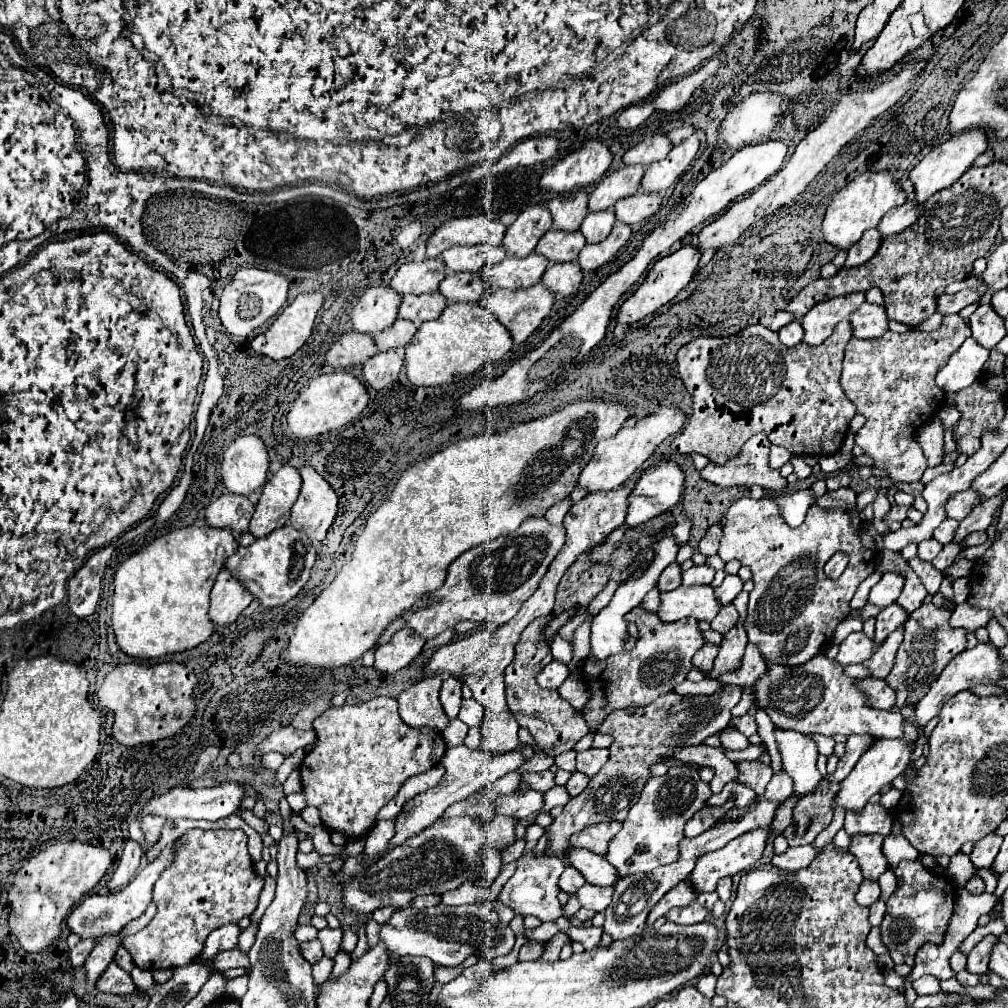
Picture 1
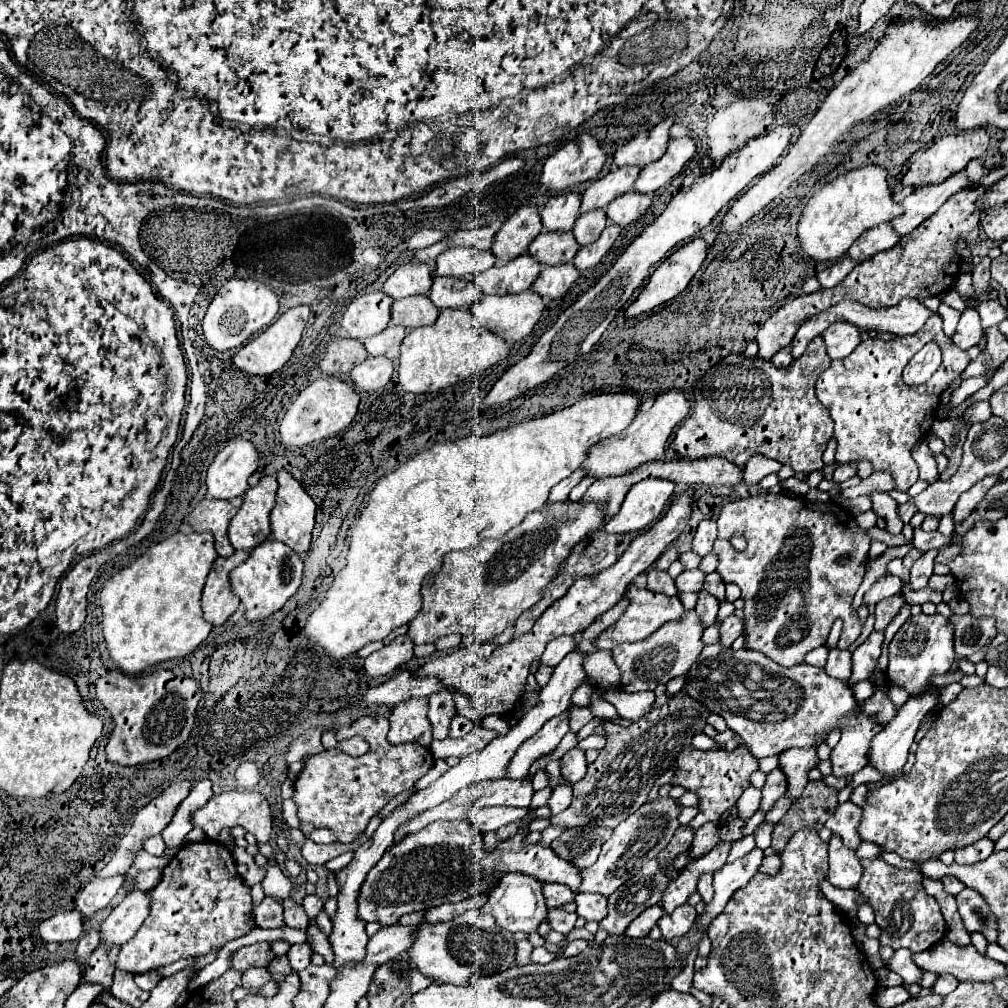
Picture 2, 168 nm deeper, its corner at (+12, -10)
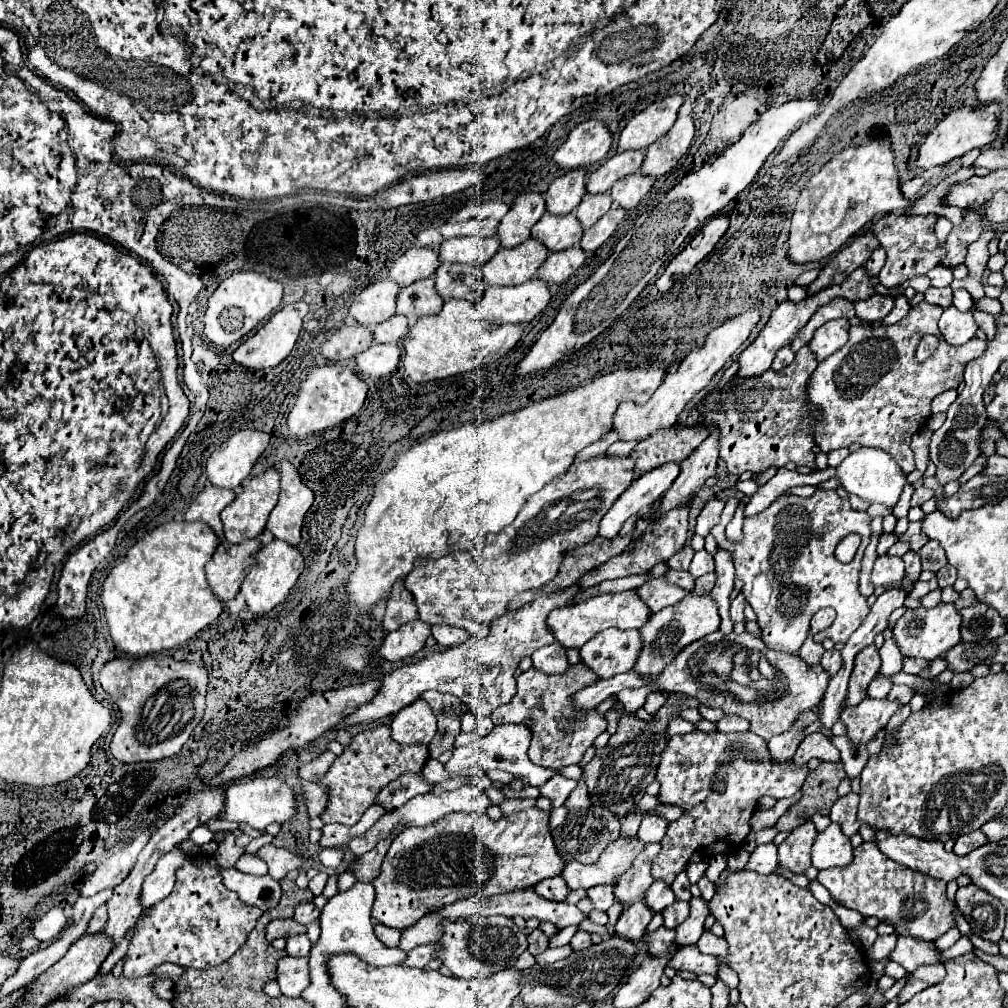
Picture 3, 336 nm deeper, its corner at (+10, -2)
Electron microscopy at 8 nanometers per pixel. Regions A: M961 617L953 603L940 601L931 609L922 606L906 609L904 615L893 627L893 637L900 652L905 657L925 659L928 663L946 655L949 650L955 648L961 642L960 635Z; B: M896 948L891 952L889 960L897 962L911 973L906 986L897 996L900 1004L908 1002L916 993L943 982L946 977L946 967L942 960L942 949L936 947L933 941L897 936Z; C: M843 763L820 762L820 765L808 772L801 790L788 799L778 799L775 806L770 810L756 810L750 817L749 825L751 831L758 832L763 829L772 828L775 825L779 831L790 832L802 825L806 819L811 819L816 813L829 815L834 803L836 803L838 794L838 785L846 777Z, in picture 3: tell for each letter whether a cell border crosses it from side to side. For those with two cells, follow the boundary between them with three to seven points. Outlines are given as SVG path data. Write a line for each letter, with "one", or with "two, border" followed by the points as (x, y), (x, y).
A: one
B: two, border (942, 965), (921, 965), (910, 972)
C: two, border (800, 791), (799, 798), (786, 809), (775, 824)

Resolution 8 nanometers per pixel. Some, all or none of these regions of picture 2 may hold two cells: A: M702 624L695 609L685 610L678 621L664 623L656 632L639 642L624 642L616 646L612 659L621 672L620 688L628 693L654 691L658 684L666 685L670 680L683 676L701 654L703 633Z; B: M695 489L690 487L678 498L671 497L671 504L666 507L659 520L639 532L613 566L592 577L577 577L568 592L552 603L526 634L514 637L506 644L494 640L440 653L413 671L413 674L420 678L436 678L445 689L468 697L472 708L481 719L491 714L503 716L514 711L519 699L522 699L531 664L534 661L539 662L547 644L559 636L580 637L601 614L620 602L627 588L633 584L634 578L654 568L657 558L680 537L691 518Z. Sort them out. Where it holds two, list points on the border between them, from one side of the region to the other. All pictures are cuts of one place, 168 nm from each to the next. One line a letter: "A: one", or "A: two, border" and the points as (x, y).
A: one
B: one

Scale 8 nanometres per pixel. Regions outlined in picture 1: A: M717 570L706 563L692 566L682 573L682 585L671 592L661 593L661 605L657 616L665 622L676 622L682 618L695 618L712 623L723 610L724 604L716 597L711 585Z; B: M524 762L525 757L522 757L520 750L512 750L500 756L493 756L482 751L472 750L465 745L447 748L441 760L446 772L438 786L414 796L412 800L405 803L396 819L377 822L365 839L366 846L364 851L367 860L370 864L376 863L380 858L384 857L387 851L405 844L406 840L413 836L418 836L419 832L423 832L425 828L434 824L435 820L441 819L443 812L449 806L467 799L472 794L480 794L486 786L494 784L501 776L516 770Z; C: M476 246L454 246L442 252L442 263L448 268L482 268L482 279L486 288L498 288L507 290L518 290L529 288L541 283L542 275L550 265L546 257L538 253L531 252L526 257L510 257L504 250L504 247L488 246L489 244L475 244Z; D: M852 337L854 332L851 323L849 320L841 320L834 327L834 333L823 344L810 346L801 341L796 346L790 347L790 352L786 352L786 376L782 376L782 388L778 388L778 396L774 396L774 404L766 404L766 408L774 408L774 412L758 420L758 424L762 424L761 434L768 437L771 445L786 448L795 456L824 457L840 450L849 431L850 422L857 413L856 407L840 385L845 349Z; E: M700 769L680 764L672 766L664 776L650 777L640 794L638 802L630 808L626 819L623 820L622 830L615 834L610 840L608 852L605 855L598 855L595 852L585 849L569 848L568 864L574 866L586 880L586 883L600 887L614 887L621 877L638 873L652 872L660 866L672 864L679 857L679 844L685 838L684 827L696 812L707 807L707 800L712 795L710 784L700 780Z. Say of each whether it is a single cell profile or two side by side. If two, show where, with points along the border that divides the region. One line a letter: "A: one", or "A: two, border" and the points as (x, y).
A: two, border (682, 585), (696, 584), (710, 585)
B: two, border (395, 819), (394, 833), (388, 843), (382, 851), (368, 860)
C: two, border (507, 257), (504, 257), (497, 263), (487, 265), (483, 269)
D: one
E: two, border (605, 855), (605, 859), (621, 876)

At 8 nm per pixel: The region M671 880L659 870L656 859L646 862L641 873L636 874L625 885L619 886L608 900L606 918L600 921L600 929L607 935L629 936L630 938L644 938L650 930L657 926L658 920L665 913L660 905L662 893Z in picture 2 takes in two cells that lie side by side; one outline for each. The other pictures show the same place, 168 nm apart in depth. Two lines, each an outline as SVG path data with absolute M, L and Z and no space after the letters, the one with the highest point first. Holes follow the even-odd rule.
M656 859L646 862L641 873L607 897L608 911L606 918L599 922L600 929L607 935L625 935L630 922L641 912L661 903L662 893L669 882L671 880L659 870Z
M660 904L650 906L650 909L644 910L633 922L630 922L630 925L626 928L625 935L630 938L648 936L650 930L657 926L658 920L662 918L664 913Z

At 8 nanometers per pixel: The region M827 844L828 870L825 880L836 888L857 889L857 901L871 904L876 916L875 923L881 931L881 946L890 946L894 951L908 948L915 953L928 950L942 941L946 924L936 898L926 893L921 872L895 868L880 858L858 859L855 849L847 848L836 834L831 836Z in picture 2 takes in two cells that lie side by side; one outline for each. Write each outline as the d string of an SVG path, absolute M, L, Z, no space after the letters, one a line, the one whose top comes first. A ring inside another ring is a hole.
M833 834L830 841L828 841L828 870L825 876L825 880L829 885L832 885L840 889L856 889L858 883L860 883L862 876L861 859L856 856L855 849L847 848L842 842L842 839Z
M880 858L861 859L862 876L858 887L857 901L868 902L875 912L876 925L880 927L879 943L881 946L890 946L895 950L908 948L913 953L930 949L933 944L942 941L946 933L946 924L941 913L940 905L934 896L926 893L923 877L918 870L895 868Z

